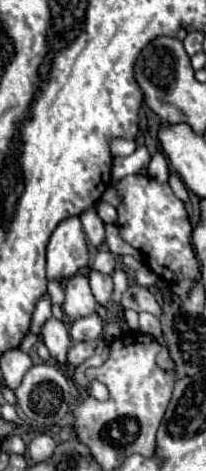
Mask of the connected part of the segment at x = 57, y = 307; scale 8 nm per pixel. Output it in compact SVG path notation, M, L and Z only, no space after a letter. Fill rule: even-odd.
M51 280L49 282L49 296L51 296L51 300L53 300L53 316L57 318L57 320L61 320L61 302L63 302L63 294L65 294L65 290L63 290L63 282L61 280Z

